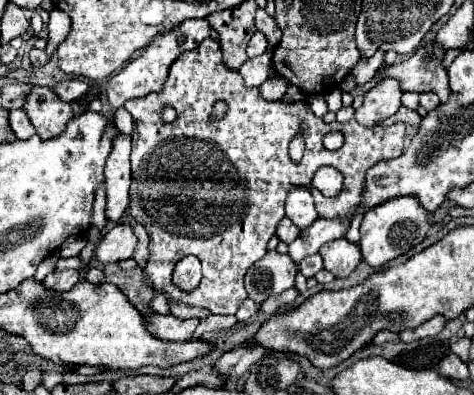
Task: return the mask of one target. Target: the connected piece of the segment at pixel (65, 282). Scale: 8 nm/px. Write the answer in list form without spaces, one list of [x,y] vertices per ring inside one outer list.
[[[66,269],[66,271],[56,271],[50,273],[42,285],[46,285],[46,289],[54,289],[54,291],[68,291],[70,287],[74,287],[74,283],[78,283],[78,271],[74,269]]]

